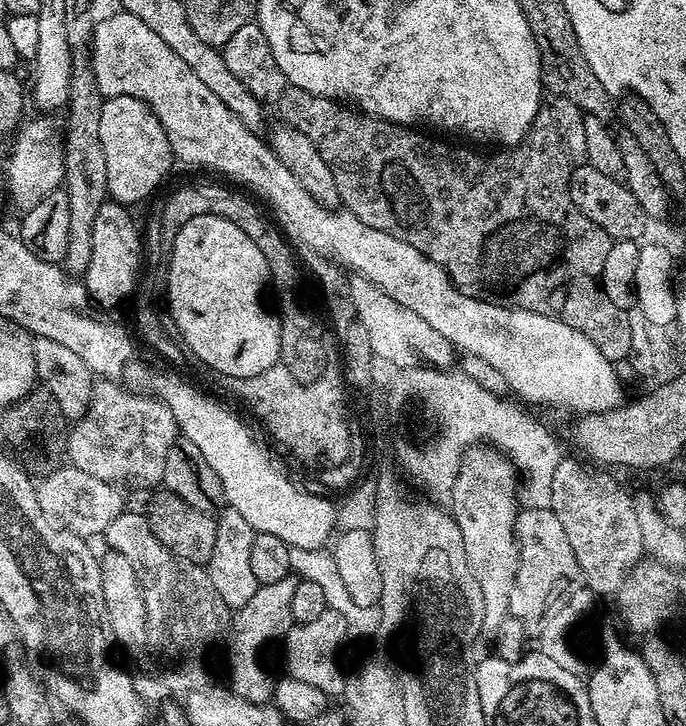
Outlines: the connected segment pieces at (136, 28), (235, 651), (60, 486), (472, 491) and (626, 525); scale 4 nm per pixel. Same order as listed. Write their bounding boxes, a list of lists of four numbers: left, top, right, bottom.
[[90,10,625,414],[226,574,297,705],[36,464,125,539],[450,450,520,641],[550,459,645,597]]

